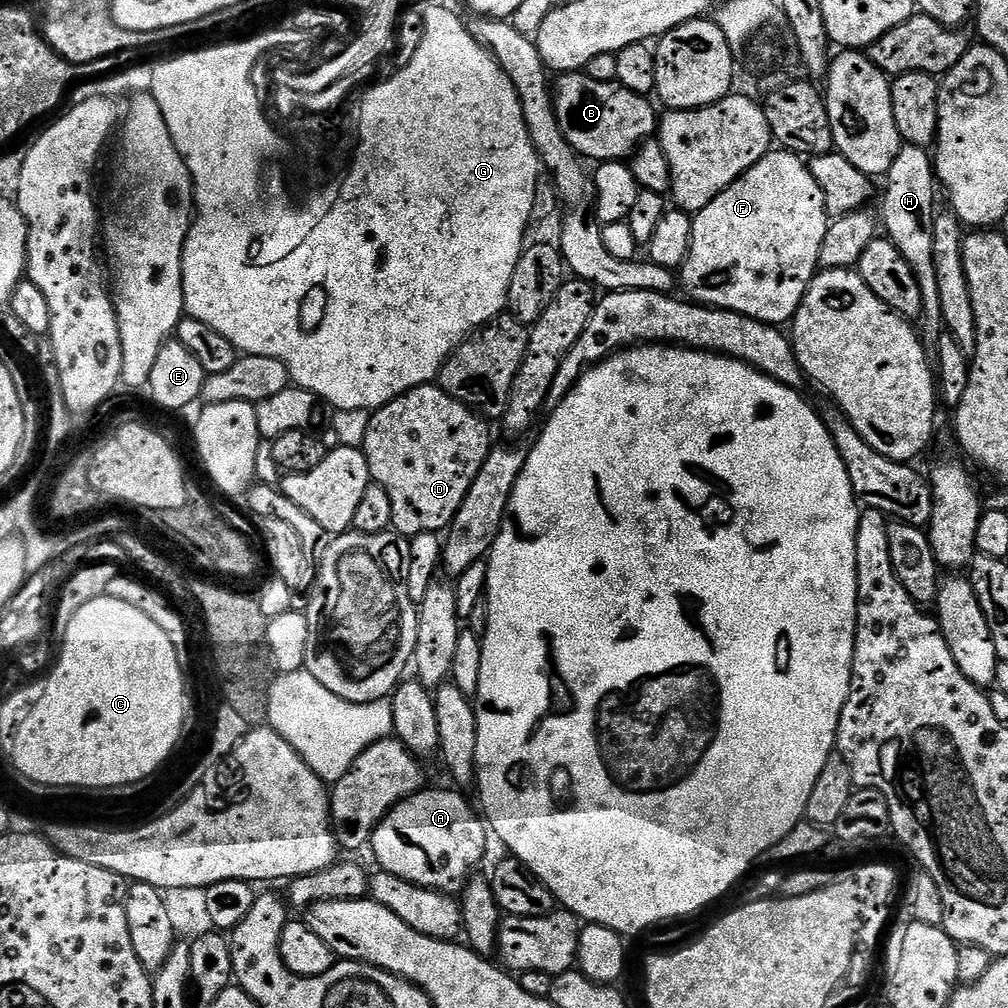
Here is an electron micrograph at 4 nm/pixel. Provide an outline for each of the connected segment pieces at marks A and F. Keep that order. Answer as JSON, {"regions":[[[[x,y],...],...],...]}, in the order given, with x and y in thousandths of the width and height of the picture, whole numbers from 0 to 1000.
{"regions":[[[[433,782],[430,786],[418,784],[409,790],[398,794],[381,809],[381,813],[374,819],[367,834],[367,842],[373,848],[373,853],[380,864],[391,867],[408,877],[426,881],[432,885],[441,887],[459,886],[460,878],[464,876],[468,865],[480,853],[480,844],[484,841],[486,825],[481,814],[470,803],[464,799],[464,794],[459,790],[459,785],[443,786],[440,782]]],[[[764,149],[755,159],[748,161],[748,165],[744,165],[744,169],[740,169],[724,185],[720,185],[720,188],[716,188],[716,192],[712,192],[712,196],[708,196],[708,200],[704,200],[704,204],[689,211],[687,219],[687,246],[683,250],[678,266],[674,267],[674,281],[684,290],[680,291],[691,302],[700,302],[703,306],[719,306],[725,310],[755,317],[758,321],[781,322],[790,313],[806,275],[813,266],[815,236],[819,236],[822,221],[823,215],[821,206],[817,203],[817,193],[808,177],[805,166],[800,162],[799,156],[791,155],[790,152],[781,149]]]]}

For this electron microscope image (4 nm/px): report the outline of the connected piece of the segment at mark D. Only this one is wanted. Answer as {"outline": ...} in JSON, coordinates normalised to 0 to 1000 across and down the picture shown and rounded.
{"outline":[[[432,380],[420,381],[372,406],[366,415],[360,449],[372,480],[387,490],[388,527],[406,534],[415,530],[437,530],[454,510],[474,466],[490,443],[485,418],[470,405],[446,395]]]}

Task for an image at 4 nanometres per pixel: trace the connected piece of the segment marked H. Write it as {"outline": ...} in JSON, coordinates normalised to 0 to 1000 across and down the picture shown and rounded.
{"outline":[[[905,143],[896,144],[891,153],[891,157],[887,159],[887,164],[881,170],[881,174],[877,177],[879,187],[875,196],[875,212],[873,211],[873,218],[880,237],[884,238],[893,252],[895,252],[898,260],[904,267],[907,268],[909,277],[911,277],[912,288],[915,289],[916,308],[912,312],[909,318],[910,329],[913,333],[913,338],[916,345],[921,349],[919,353],[919,361],[923,365],[926,373],[931,373],[936,370],[937,354],[931,348],[933,342],[937,337],[937,316],[935,315],[935,304],[932,299],[932,289],[930,280],[930,268],[927,266],[927,218],[929,211],[929,190],[931,194],[931,187],[928,178],[928,166],[926,158],[922,150],[917,147],[908,146]]]}

